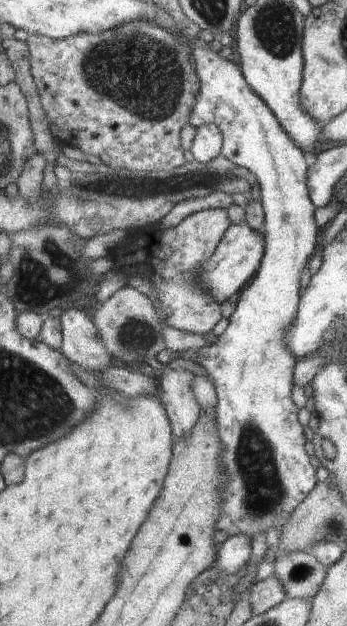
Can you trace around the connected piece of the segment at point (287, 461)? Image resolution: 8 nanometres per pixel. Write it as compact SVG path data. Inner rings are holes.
M195 36L195 38L189 38L189 40L191 40L189 48L193 50L197 76L200 76L201 80L201 90L199 90L197 104L195 104L195 108L193 108L193 114L191 114L191 120L189 120L189 122L196 128L203 126L203 124L217 124L224 140L222 155L231 160L233 164L249 170L251 174L255 174L258 184L260 185L260 200L265 212L264 241L266 242L266 252L257 275L245 287L245 290L243 290L240 301L237 303L234 313L229 318L230 325L218 338L218 341L215 344L209 344L209 346L206 346L205 348L195 350L195 354L199 358L198 364L203 366L206 372L212 376L211 378L216 385L218 394L218 406L216 408L217 430L219 430L219 438L221 438L221 442L223 442L223 446L225 446L225 454L223 454L223 458L221 458L221 460L223 460L223 466L221 466L221 468L223 468L223 470L225 470L225 474L229 476L227 490L225 490L225 494L223 494L223 514L221 514L221 518L217 520L217 531L223 531L227 536L227 539L231 538L231 536L237 536L237 534L247 534L247 536L251 538L251 544L257 540L257 534L265 534L265 538L271 543L273 538L275 541L278 541L278 536L281 534L281 530L285 528L285 524L289 522L291 514L293 514L293 512L295 512L295 510L304 503L304 501L309 497L309 494L313 492L319 483L319 481L317 481L317 470L315 470L315 466L311 464L311 458L309 458L311 455L311 435L308 430L302 426L302 422L298 417L299 408L297 408L297 404L293 402L292 398L294 390L293 368L295 368L297 359L293 356L293 352L289 350L285 336L289 334L289 328L295 324L295 318L297 318L297 310L299 309L301 299L300 292L302 292L301 276L303 276L303 270L308 266L311 256L313 257L315 250L317 250L317 245L319 244L317 243L317 240L319 240L322 228L317 227L315 216L313 216L313 214L315 214L316 205L313 204L309 193L308 170L310 162L306 158L305 153L301 148L297 148L296 142L282 128L280 121L275 117L271 108L269 108L269 106L261 99L261 96L258 96L251 89L251 86L245 79L242 69L232 62L231 58L223 60L223 58L218 54L219 51L213 50L213 48L208 45L209 42L201 40L198 36Z

